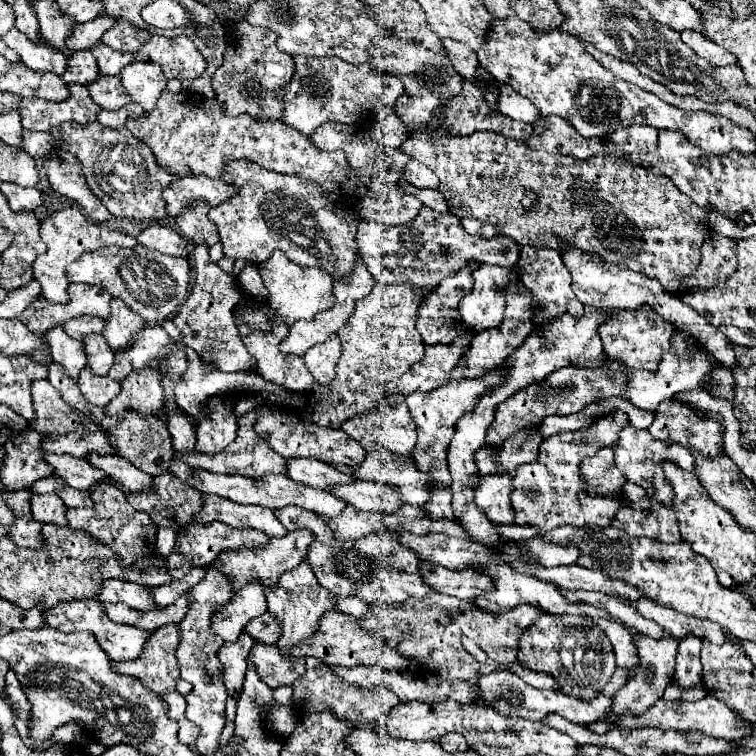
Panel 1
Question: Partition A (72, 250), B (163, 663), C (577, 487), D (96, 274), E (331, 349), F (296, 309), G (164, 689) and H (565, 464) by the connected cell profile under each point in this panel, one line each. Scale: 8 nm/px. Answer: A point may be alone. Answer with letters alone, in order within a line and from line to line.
A
B G
C H
D
E
F

